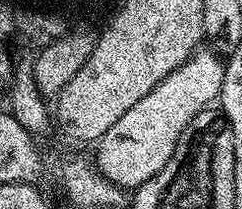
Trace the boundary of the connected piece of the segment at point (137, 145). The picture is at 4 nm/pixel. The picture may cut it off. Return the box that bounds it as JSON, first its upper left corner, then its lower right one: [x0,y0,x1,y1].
[96,47,226,190]

